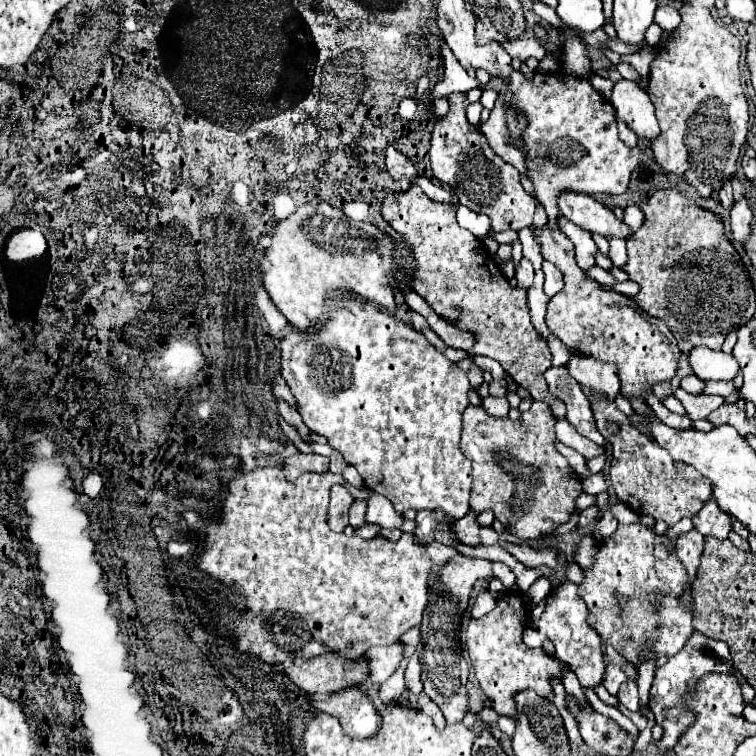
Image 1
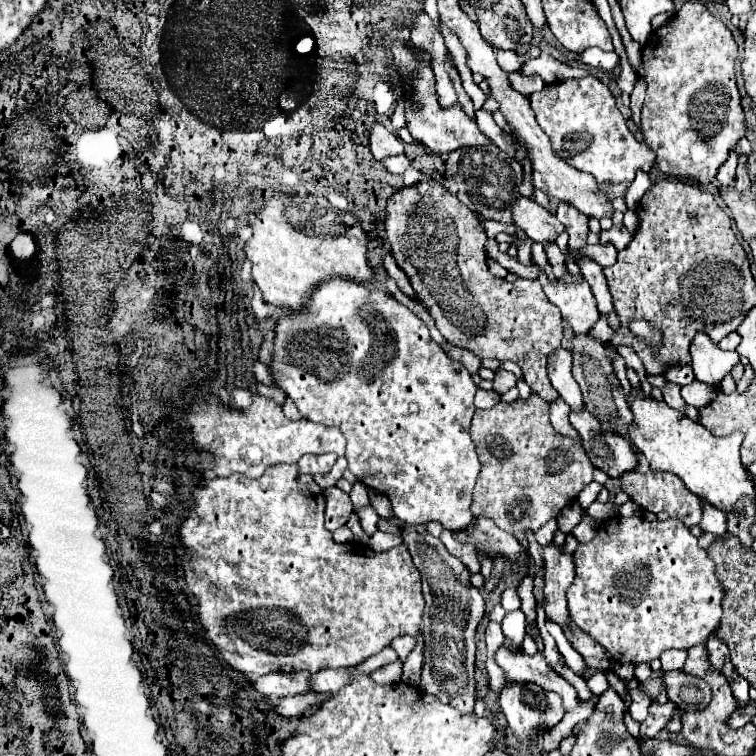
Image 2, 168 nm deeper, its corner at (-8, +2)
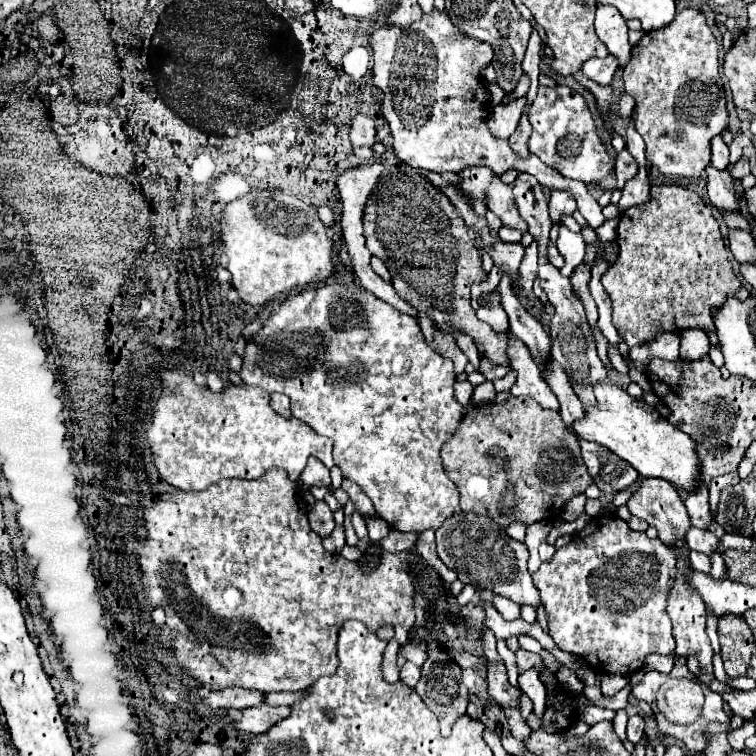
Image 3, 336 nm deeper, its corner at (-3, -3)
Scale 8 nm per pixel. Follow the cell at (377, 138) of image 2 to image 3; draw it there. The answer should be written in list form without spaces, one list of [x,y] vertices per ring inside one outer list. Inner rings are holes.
[[[355,114],[351,120],[349,138],[353,146],[373,146],[375,142],[375,122],[365,114]]]

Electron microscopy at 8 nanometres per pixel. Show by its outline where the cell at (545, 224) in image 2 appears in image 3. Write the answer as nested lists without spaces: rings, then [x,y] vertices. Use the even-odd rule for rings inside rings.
[[[493,178],[493,182],[485,190],[485,196],[487,196],[487,208],[493,210],[505,226],[527,232],[527,224],[523,224],[523,220],[519,216],[519,210],[517,210],[509,184],[503,184],[499,178]]]

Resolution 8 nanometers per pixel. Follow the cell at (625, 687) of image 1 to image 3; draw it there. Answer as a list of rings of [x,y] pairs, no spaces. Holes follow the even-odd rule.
[[[631,716],[629,718],[629,724],[627,724],[627,740],[629,742],[633,742],[635,746],[641,742],[641,738],[643,738],[643,726],[645,726],[645,722],[643,722],[643,718],[641,716]]]

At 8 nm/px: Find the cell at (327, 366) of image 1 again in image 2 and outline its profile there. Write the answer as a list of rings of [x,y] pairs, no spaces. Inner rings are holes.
[[[332,279],[328,283],[320,283],[320,287],[316,287],[316,291],[312,291],[312,297],[310,297],[308,305],[304,307],[304,311],[292,313],[278,321],[274,351],[276,351],[274,361],[270,367],[274,381],[296,403],[296,407],[304,419],[326,425],[326,427],[338,427],[342,431],[342,435],[346,437],[346,443],[348,443],[346,445],[348,469],[356,475],[358,481],[362,481],[370,489],[384,493],[390,499],[396,517],[404,519],[408,525],[424,525],[428,521],[440,521],[450,531],[464,529],[466,525],[472,523],[474,515],[470,511],[470,503],[472,503],[472,491],[474,491],[474,485],[476,485],[476,479],[480,473],[480,461],[478,461],[476,445],[470,439],[470,421],[476,411],[474,393],[478,387],[474,385],[468,369],[460,361],[454,361],[446,355],[446,351],[430,337],[428,327],[408,307],[404,307],[392,295],[388,295],[384,291],[368,289],[366,285],[352,283],[348,279]]]

